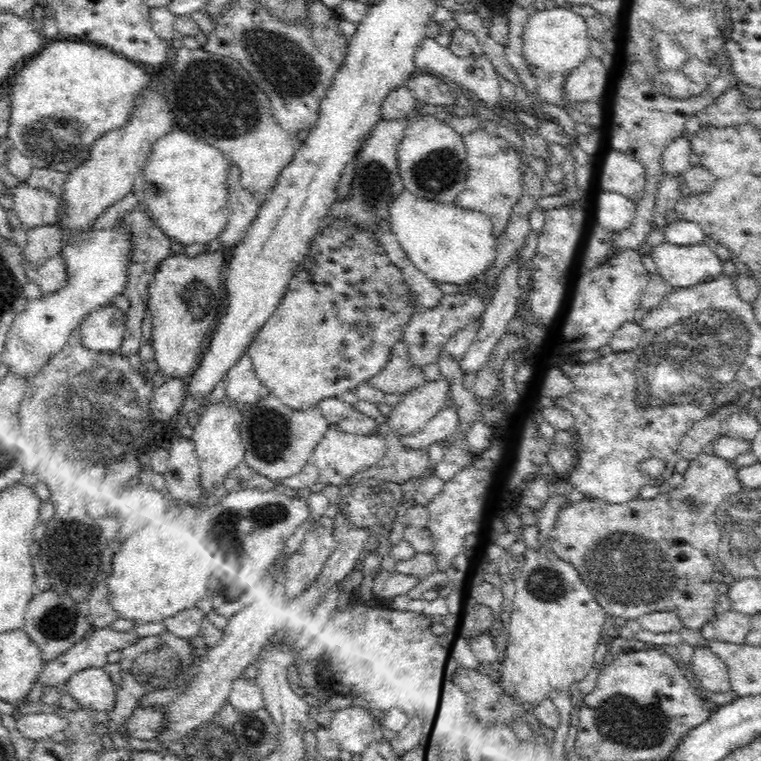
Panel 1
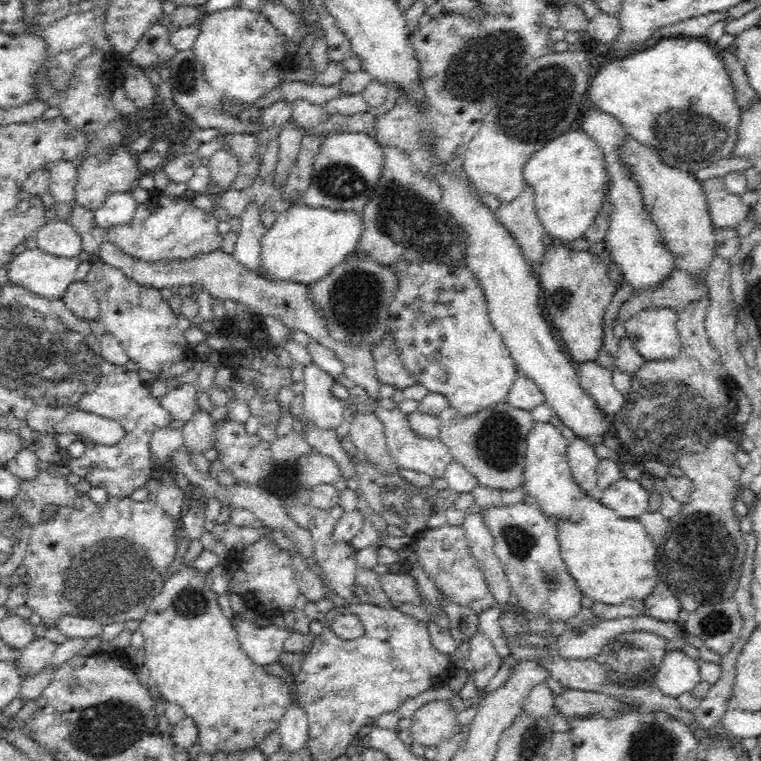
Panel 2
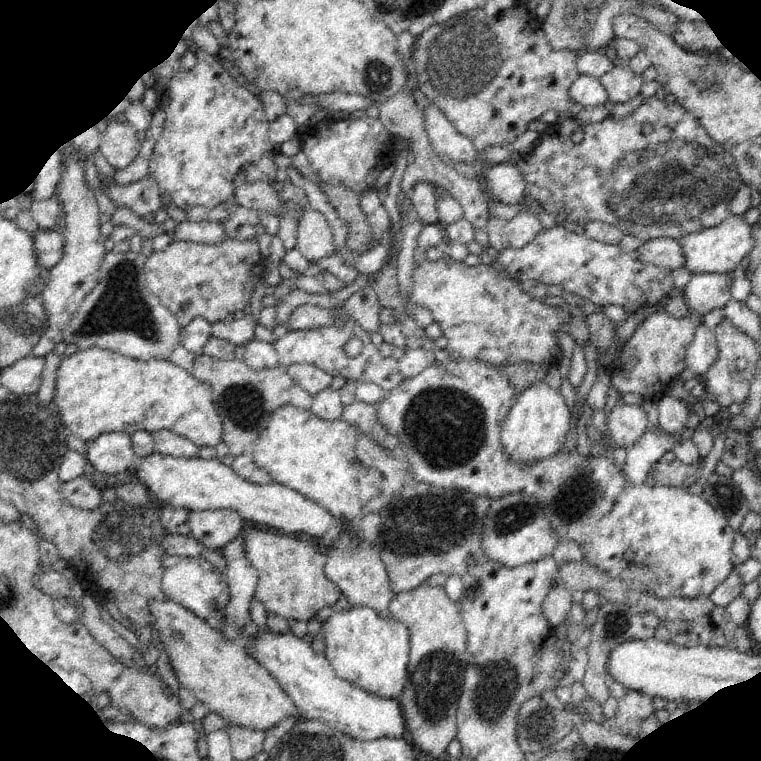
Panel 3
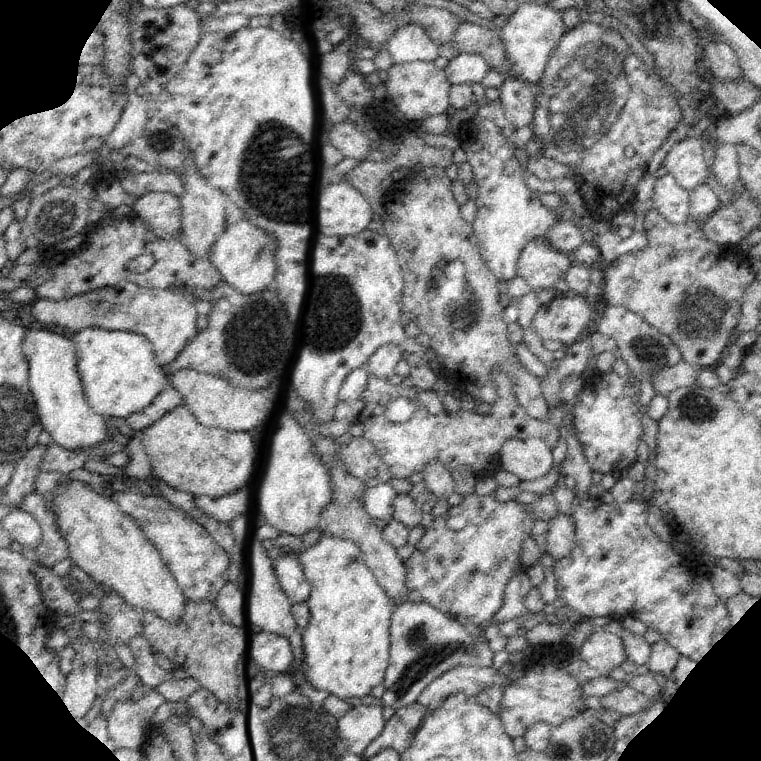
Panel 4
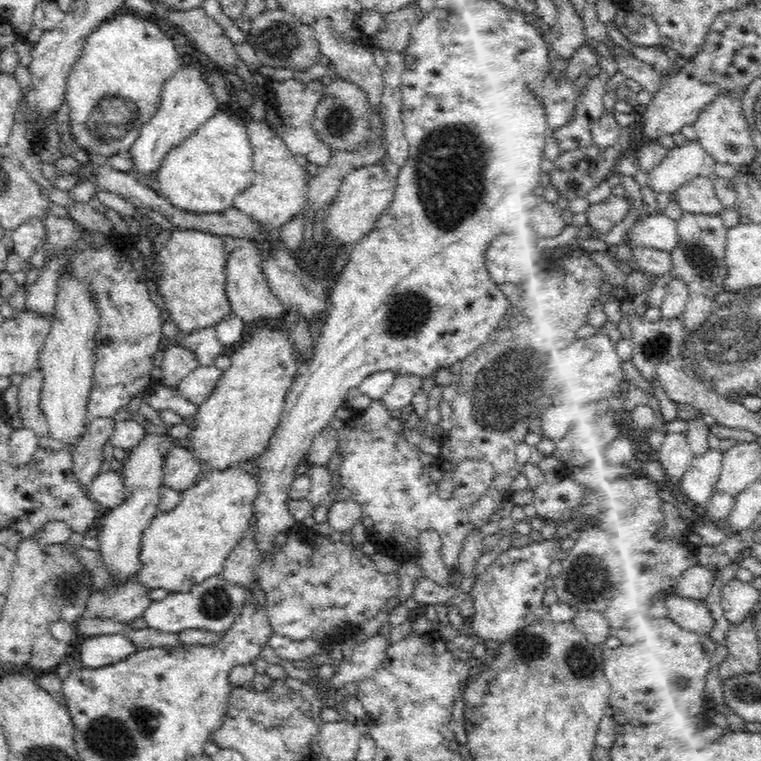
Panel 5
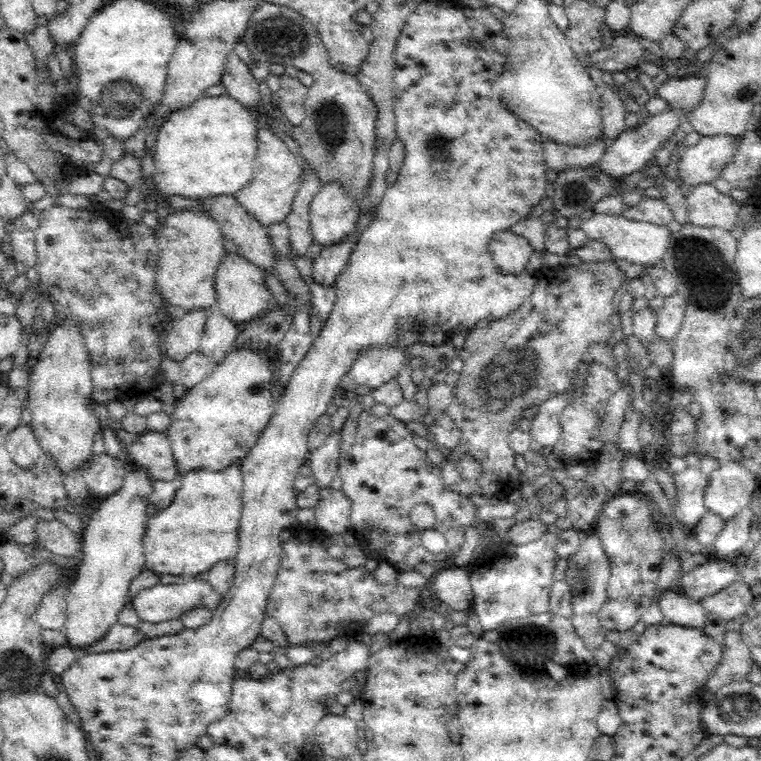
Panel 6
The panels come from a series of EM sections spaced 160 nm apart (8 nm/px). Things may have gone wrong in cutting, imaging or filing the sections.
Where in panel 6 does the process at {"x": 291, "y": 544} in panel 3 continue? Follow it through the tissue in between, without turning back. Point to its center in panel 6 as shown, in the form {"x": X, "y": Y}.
{"x": 190, "y": 246}

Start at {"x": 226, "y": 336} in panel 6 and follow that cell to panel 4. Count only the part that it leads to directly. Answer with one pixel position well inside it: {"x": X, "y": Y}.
{"x": 226, "y": 509}

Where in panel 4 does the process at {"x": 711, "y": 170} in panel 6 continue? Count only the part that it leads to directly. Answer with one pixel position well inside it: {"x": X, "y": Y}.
{"x": 410, "y": 43}

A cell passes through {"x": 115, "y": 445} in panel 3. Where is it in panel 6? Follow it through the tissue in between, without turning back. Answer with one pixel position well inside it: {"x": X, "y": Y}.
{"x": 104, "y": 474}

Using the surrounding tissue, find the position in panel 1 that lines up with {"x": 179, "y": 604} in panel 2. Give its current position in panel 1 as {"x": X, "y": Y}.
{"x": 559, "y": 596}

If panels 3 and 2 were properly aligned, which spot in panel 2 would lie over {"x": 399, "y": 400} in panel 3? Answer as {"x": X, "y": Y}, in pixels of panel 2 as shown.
{"x": 377, "y": 353}

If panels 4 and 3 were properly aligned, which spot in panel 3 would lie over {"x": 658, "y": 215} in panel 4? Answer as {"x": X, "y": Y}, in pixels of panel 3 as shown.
{"x": 559, "y": 106}

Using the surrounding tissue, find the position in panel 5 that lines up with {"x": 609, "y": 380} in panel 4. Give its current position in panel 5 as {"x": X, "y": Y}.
{"x": 540, "y": 563}

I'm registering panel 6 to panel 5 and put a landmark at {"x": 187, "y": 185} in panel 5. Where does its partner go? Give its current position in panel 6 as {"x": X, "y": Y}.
{"x": 184, "y": 176}

